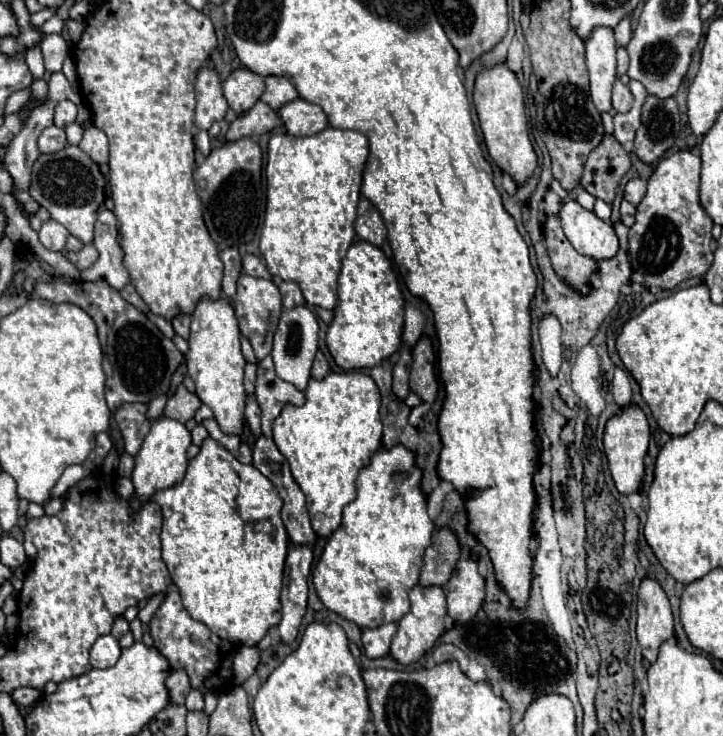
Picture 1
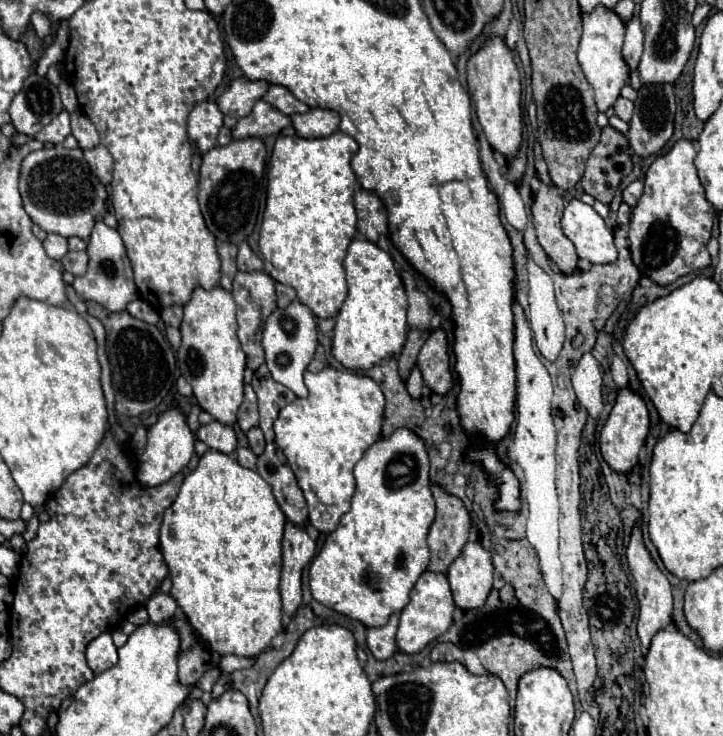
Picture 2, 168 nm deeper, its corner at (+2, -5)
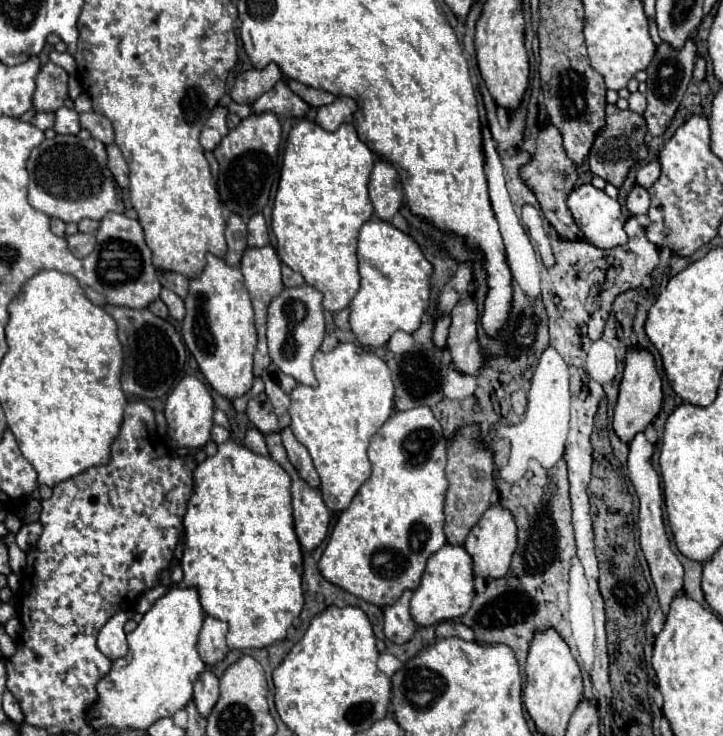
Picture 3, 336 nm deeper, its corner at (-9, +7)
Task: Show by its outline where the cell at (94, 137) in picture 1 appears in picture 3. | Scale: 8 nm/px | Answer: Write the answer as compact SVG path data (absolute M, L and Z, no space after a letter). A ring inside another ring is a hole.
M109 144L107 146L107 154L109 154L109 164L107 166L109 166L115 182L121 188L127 188L127 184L129 184L129 166L127 166L127 162L125 162L119 146L117 144Z

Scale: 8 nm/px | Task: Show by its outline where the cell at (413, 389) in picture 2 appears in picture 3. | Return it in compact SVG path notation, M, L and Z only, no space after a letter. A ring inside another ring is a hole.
M443 316L443 318L435 324L435 332L433 332L433 344L435 344L435 348L443 348L443 346L445 346L447 328L449 328L449 316Z

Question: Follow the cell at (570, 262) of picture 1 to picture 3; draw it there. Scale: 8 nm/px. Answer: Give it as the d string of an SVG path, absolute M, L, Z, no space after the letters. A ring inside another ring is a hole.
M547 122L547 126L539 132L537 136L537 152L533 160L521 168L523 180L529 184L529 188L535 192L543 216L549 220L549 224L557 230L557 234L565 240L577 240L579 238L579 228L571 216L571 210L567 208L567 196L575 188L577 182L577 172L575 164L567 158L563 144L561 144L561 134L559 130Z

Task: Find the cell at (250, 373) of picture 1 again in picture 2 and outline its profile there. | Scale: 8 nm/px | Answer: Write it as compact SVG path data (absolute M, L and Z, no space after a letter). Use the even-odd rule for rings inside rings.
M252 386L244 388L244 402L238 410L238 426L246 434L250 428L258 426L258 404L256 404L256 394Z

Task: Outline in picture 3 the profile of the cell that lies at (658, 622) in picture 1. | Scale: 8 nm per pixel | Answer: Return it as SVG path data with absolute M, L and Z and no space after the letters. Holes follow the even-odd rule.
M637 434L631 442L629 442L629 460L627 460L627 468L629 468L629 478L635 486L635 492L639 496L639 542L641 542L641 550L645 554L645 560L649 564L651 570L651 578L653 584L657 588L657 598L659 598L659 606L663 610L663 614L667 614L669 604L675 596L681 594L683 590L683 566L679 562L679 558L673 554L671 544L665 536L665 526L663 526L663 496L661 496L661 484L659 484L659 476L655 472L655 468L651 466L651 456L653 456L653 446L645 440L643 434Z

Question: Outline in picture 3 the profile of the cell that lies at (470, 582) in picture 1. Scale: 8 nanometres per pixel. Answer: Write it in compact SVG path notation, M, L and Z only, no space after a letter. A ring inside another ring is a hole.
M499 504L489 508L481 520L477 522L477 526L471 528L467 540L465 540L465 550L469 552L469 556L473 558L473 574L483 578L483 580L497 580L503 578L509 570L511 564L511 556L517 548L517 528L513 522L513 516L509 510L501 508Z

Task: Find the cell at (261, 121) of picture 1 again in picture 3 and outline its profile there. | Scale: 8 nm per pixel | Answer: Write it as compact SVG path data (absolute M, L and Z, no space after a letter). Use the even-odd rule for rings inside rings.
M279 80L275 88L265 92L253 102L253 112L263 114L263 112L273 112L279 118L301 118L309 110L309 106L287 88L285 80Z

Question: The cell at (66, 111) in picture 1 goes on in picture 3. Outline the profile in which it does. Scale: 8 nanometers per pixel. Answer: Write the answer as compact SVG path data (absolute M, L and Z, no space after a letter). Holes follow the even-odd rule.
M59 108L55 112L55 126L53 128L57 134L77 134L81 130L79 114L73 108Z

